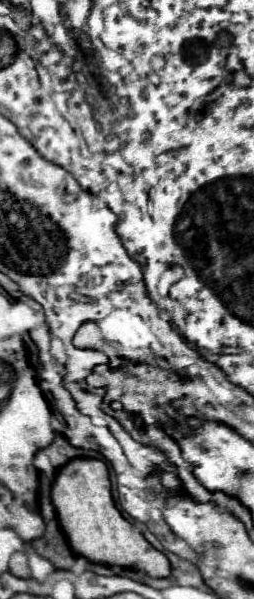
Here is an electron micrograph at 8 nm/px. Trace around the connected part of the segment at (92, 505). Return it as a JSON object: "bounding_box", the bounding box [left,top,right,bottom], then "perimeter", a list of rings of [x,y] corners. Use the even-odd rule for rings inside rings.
{"bounding_box":[52,457,168,577],"perimeter":[[[76,457],[58,469],[52,485],[52,503],[56,507],[60,525],[68,537],[72,551],[84,555],[94,563],[132,567],[150,577],[168,577],[168,557],[154,549],[144,539],[144,535],[122,517],[122,513],[114,505],[110,489],[112,487],[108,479],[108,467],[104,461]]]}

